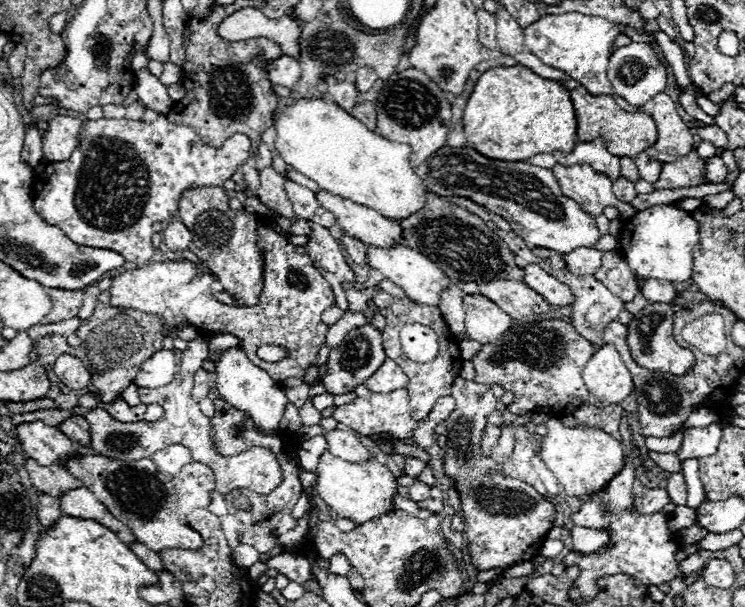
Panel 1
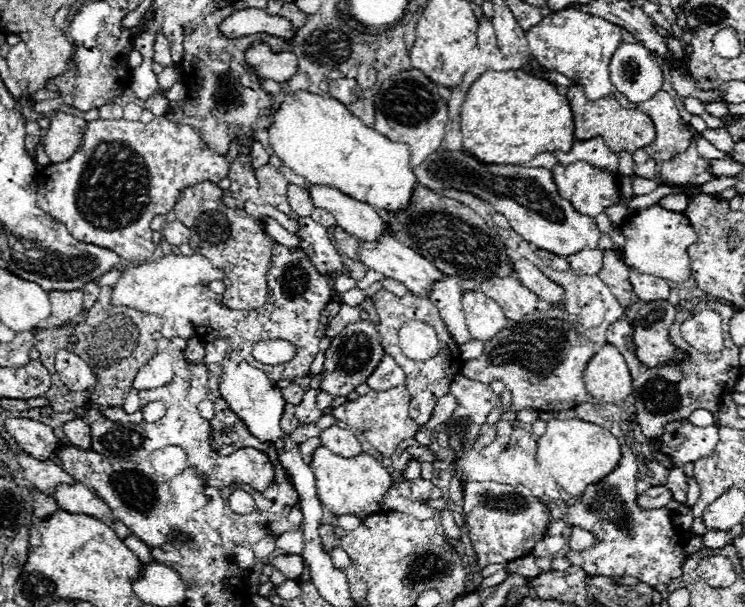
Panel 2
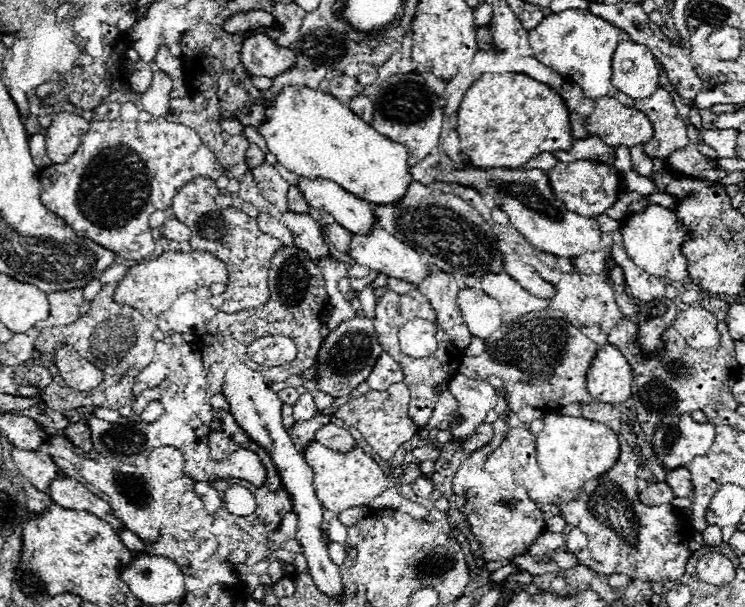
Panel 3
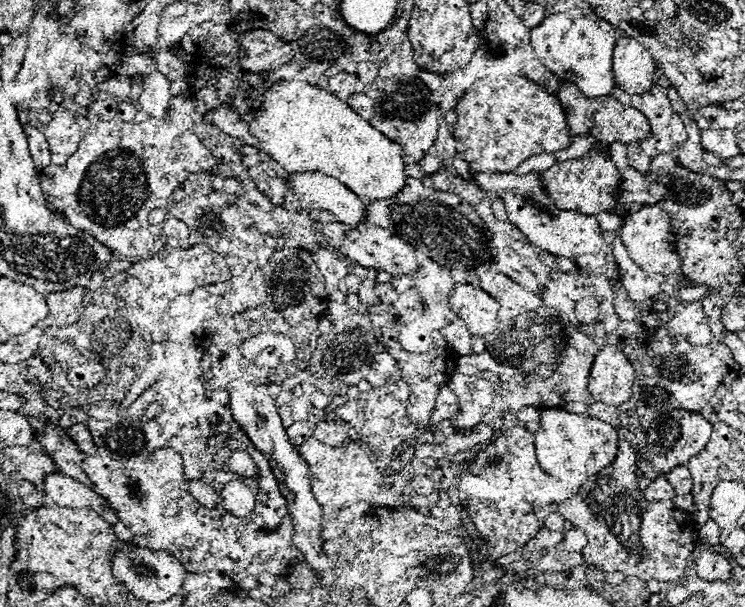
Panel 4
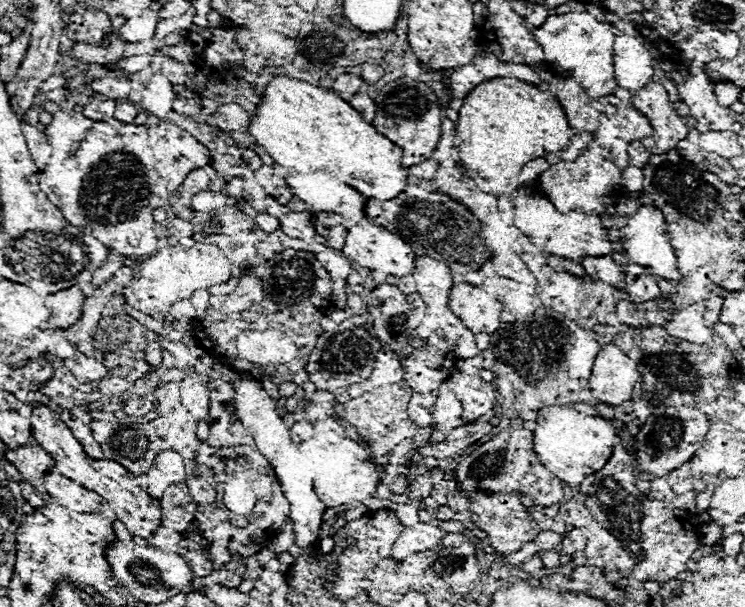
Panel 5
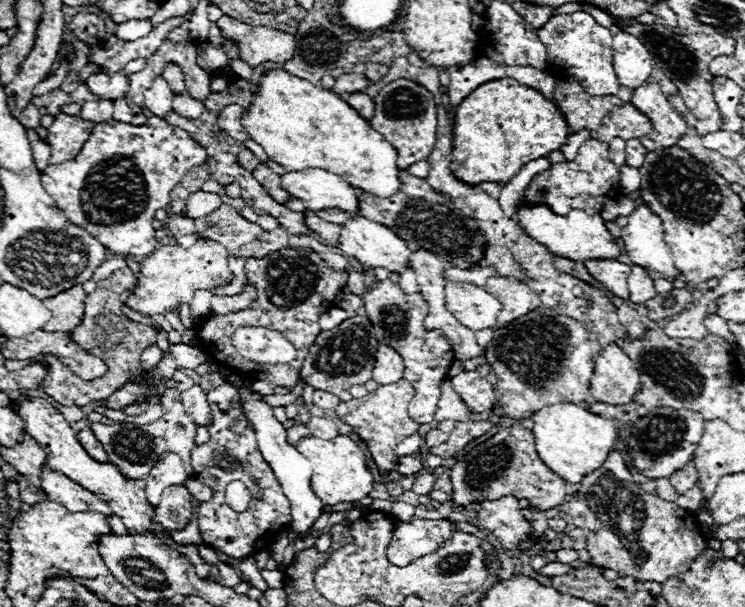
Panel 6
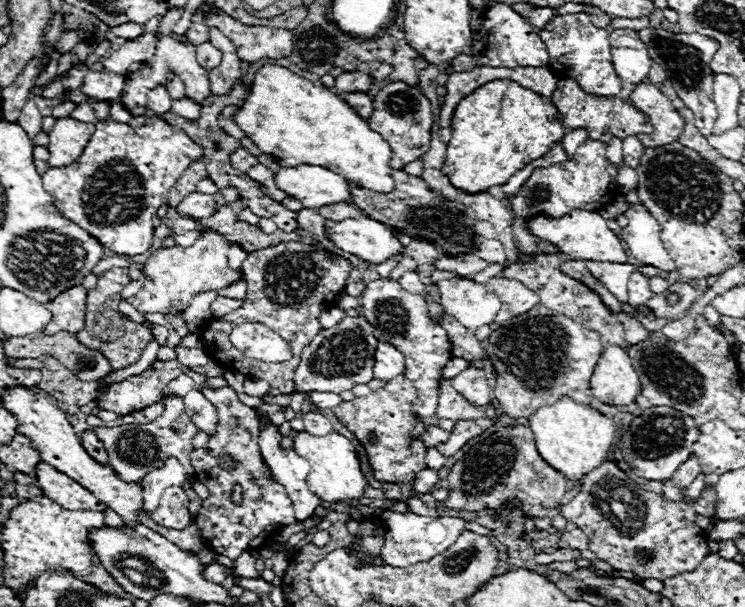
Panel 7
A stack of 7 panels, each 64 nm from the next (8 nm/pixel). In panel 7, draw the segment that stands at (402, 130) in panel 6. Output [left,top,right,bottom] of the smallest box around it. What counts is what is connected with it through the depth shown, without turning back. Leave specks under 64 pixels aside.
[368,82,434,170]

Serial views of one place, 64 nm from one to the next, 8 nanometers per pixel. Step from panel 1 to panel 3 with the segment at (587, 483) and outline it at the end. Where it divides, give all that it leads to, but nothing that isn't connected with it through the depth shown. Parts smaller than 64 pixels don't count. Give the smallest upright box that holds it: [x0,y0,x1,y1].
[536,412,620,492]

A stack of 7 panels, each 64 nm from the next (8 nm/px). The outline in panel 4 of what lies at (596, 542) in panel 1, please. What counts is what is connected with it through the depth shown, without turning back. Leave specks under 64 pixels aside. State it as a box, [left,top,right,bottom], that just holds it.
[562,528,586,552]

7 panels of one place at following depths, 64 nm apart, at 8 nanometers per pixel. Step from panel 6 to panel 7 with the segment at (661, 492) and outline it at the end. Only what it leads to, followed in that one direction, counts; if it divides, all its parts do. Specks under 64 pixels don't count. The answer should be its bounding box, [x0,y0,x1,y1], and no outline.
[662,480,684,500]

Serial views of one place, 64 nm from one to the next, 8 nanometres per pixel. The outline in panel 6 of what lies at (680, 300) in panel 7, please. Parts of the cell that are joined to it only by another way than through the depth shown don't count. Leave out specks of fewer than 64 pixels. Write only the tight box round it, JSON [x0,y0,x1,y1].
[646,288,690,322]

